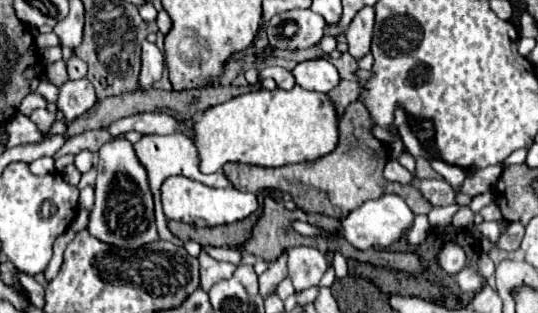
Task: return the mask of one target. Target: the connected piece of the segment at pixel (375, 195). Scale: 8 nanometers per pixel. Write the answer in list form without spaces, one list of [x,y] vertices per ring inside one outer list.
[[[357,99],[353,101],[347,111],[343,113],[341,125],[345,125],[345,133],[339,135],[339,145],[333,153],[311,161],[311,163],[295,163],[295,165],[283,165],[279,169],[267,169],[257,165],[239,165],[239,163],[227,163],[223,165],[223,173],[229,177],[229,181],[239,191],[251,191],[257,193],[261,189],[279,189],[293,197],[299,209],[303,211],[317,211],[325,213],[329,217],[343,219],[349,211],[363,205],[363,201],[379,199],[387,193],[395,193],[411,205],[413,213],[427,215],[431,211],[431,205],[423,199],[421,191],[415,185],[399,185],[389,183],[383,177],[383,167],[389,161],[391,153],[389,147],[379,141],[371,129],[375,127],[375,121],[371,121],[371,113],[367,113],[367,107]]]

